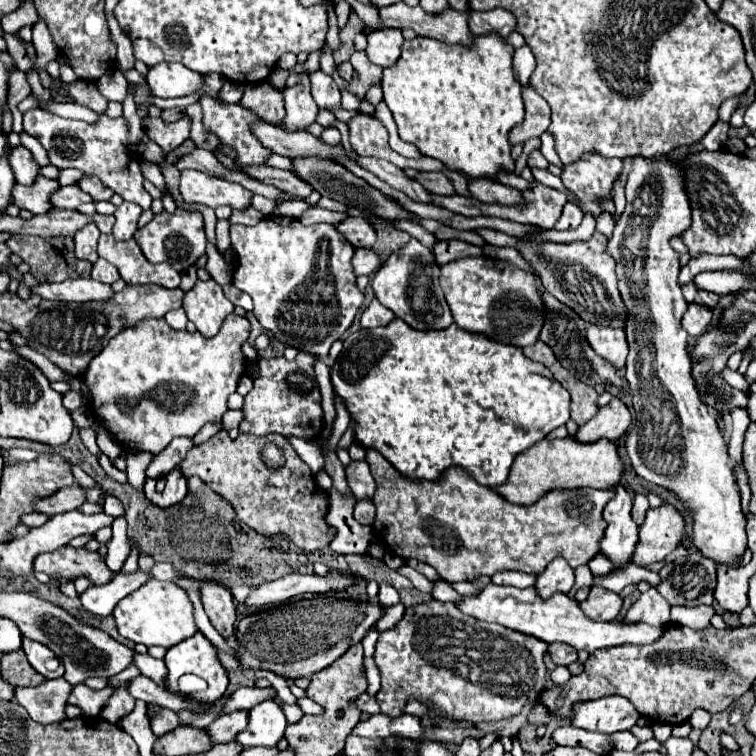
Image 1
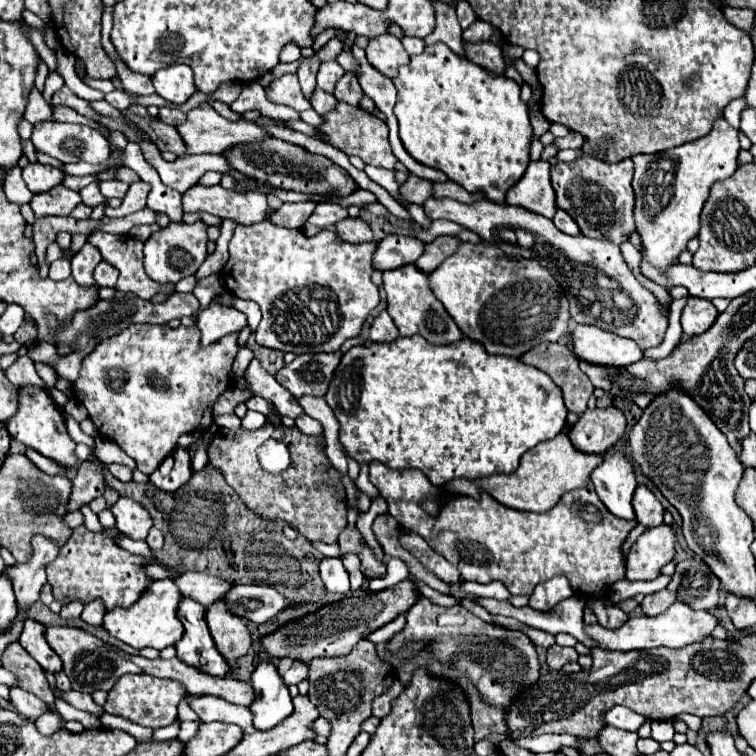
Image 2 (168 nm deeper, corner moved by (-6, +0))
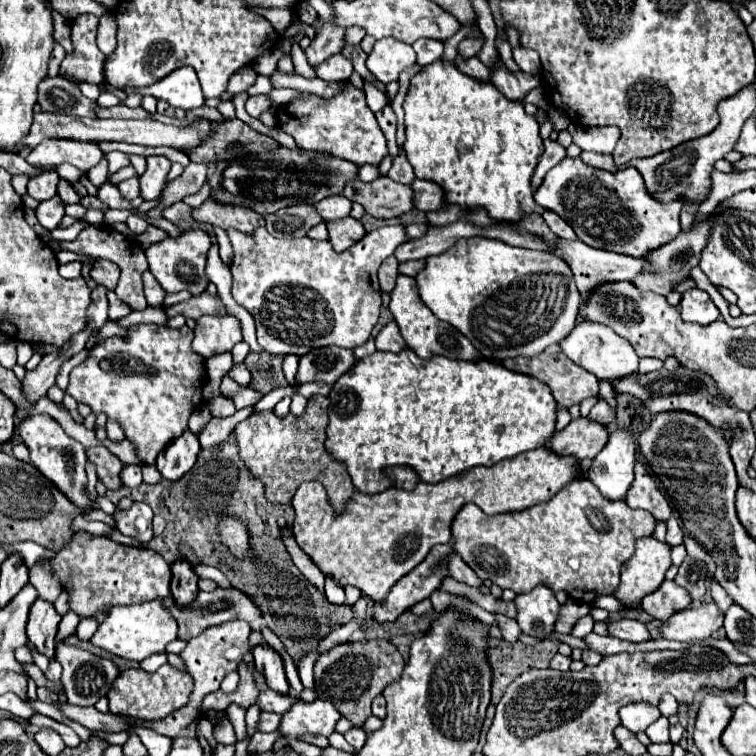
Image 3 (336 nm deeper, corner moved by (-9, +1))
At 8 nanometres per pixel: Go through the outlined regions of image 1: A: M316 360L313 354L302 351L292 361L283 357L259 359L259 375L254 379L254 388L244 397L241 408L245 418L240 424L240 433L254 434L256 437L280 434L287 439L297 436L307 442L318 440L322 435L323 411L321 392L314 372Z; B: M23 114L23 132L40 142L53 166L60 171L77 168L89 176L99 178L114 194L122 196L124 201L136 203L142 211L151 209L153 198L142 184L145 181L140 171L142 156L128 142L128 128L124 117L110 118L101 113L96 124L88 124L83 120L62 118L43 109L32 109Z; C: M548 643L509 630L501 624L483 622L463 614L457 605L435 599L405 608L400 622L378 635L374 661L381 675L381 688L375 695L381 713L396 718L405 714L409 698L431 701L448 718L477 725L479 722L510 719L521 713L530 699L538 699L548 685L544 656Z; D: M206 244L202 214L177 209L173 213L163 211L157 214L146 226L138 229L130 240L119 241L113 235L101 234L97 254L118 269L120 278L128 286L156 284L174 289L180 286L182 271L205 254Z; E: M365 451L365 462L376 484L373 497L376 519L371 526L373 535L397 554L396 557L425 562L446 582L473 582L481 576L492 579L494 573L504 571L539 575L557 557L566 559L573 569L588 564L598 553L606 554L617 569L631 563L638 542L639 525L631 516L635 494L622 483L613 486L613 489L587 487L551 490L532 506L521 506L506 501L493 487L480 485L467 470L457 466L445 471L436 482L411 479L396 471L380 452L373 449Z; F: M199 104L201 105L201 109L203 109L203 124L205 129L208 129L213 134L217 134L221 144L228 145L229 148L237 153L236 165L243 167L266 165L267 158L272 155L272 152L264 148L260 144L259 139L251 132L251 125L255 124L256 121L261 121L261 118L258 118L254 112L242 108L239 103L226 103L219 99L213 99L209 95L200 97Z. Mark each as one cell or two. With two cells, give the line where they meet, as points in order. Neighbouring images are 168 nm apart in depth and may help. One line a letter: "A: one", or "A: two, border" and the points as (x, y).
A: one
B: one
C: one
D: two, border (132, 239), (136, 242), (147, 261), (152, 263), (167, 261), (180, 273)
E: two, border (613, 489), (613, 496), (602, 510), (606, 527), (599, 541), (601, 552)
F: one

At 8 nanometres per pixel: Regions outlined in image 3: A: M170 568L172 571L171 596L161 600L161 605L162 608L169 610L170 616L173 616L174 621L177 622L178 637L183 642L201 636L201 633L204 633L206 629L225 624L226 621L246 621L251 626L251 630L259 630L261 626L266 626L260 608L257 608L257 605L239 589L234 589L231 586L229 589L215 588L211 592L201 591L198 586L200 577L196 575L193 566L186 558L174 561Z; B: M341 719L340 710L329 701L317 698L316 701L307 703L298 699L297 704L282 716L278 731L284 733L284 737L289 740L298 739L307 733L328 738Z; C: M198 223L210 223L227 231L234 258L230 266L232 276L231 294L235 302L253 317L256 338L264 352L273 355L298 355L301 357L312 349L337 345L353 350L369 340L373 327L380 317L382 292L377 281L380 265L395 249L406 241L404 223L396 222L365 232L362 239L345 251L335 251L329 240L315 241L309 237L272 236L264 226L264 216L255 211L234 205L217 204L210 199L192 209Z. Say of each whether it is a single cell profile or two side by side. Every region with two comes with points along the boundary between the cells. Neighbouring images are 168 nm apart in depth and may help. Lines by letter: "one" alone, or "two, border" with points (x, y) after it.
A: two, border (199, 589), (193, 599), (184, 605), (177, 604), (171, 595)
B: one
C: two, border (263, 226), (259, 226), (250, 235), (240, 232), (235, 228), (230, 228), (227, 232)

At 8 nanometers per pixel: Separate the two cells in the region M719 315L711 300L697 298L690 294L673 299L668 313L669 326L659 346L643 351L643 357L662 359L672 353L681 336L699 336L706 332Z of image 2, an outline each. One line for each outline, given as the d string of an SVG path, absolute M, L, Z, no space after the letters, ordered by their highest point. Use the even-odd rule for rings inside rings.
M690 294L683 298L673 299L668 313L669 326L665 332L662 343L659 346L643 351L643 357L650 359L662 359L672 353L672 350L679 344L681 336L684 334L681 326L681 313L688 303Z
M690 295L681 313L683 333L689 337L699 336L712 327L718 315L719 312L711 300Z

